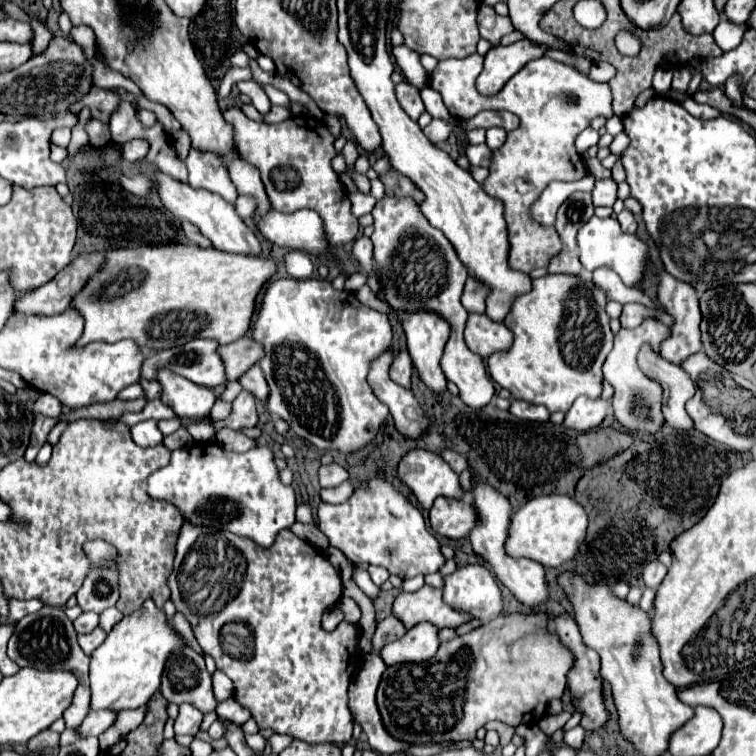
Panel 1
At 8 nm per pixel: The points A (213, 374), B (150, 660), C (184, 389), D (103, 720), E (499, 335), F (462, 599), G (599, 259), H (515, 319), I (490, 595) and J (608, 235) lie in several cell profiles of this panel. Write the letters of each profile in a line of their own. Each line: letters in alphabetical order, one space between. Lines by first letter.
A
B
C
D
E
F I
G J
H

